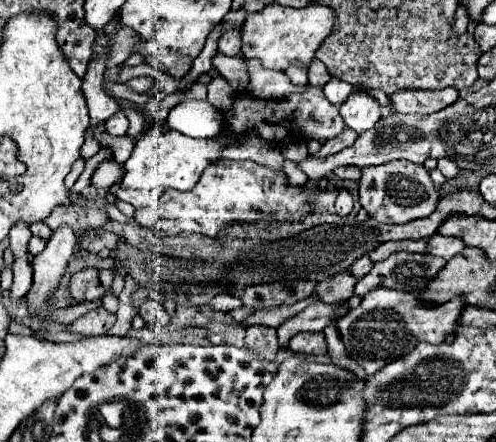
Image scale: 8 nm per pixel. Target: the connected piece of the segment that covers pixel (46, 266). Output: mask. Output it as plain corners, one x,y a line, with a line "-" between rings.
64,225
52,233
46,243
46,249
32,259
34,283
30,293
26,295
30,309
38,309
46,299
50,299
60,277
64,275
66,263
72,257
74,247
76,235
68,225

